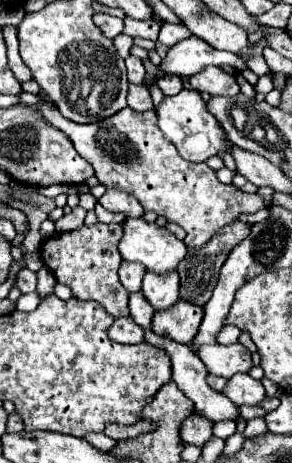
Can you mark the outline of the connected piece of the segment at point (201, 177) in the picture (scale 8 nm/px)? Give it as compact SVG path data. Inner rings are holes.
M21 92L21 104L31 104L41 110L41 114L59 130L63 130L75 150L93 166L95 176L107 188L119 188L131 192L145 212L153 210L159 216L165 216L169 222L185 228L185 244L189 248L199 248L211 238L219 228L237 220L243 212L257 212L263 208L263 198L259 194L241 192L235 186L221 184L205 162L195 164L183 160L177 148L163 136L157 126L155 110L135 112L123 108L119 114L99 120L93 124L77 124L61 116L55 106L47 106L35 94Z

